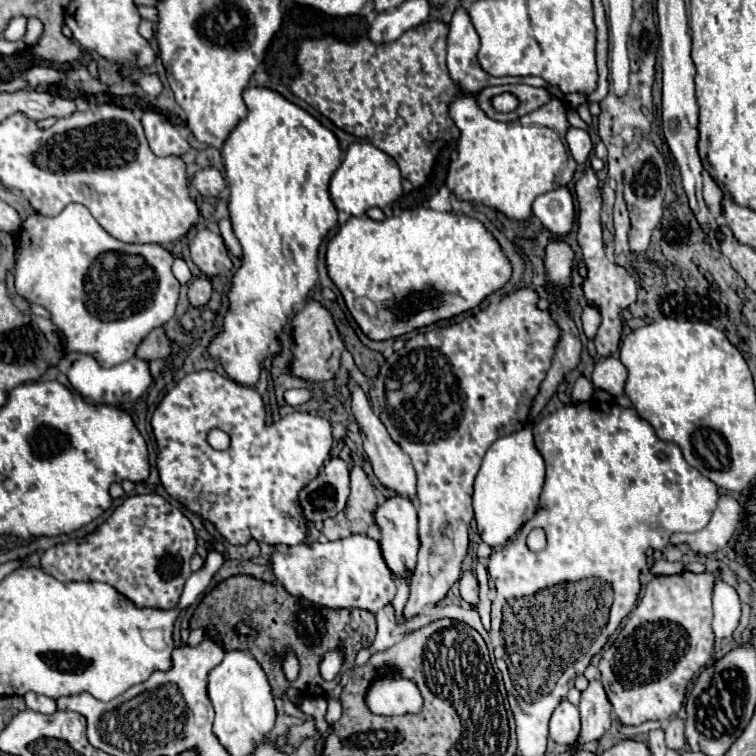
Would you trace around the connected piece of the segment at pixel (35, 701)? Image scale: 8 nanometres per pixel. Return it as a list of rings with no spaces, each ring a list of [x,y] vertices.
[[[28,692],[24,696],[26,700],[26,706],[34,712],[40,712],[40,714],[52,714],[56,712],[56,700],[48,698],[48,696],[42,696],[42,694],[36,694],[36,692]]]

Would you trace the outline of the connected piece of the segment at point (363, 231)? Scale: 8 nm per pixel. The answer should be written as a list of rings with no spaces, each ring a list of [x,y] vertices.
[[[424,206],[403,210],[382,222],[374,222],[368,216],[352,216],[328,242],[326,268],[344,296],[352,318],[370,340],[396,338],[438,320],[458,316],[502,288],[512,274],[510,262],[498,242],[478,220],[454,212],[434,212]]]

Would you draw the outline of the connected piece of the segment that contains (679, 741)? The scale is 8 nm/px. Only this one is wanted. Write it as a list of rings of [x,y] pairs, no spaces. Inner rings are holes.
[[[672,718],[666,726],[666,746],[670,750],[682,750],[686,746],[686,736],[684,736],[684,720],[682,718]]]

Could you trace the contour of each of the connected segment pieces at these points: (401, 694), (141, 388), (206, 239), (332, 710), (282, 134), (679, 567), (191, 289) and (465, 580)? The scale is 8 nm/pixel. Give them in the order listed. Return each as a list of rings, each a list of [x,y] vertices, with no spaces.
[[[388,674],[372,682],[366,694],[368,708],[374,714],[382,716],[400,716],[400,714],[416,714],[422,706],[422,696],[416,690],[414,682],[396,678]]]
[[[66,354],[58,366],[64,366],[62,370],[68,376],[70,384],[92,404],[114,404],[116,406],[116,404],[138,400],[152,382],[148,364],[144,360],[140,360],[140,358],[136,358],[136,356],[130,358],[128,362],[118,364],[118,366],[102,368],[88,354]]]
[[[206,228],[198,230],[198,234],[190,242],[190,254],[192,254],[192,262],[208,278],[226,276],[232,270],[232,260],[228,256],[222,236]]]
[[[328,698],[328,712],[326,712],[326,722],[334,724],[342,714],[342,704],[338,698]]]
[[[246,88],[244,102],[248,106],[248,116],[240,120],[222,146],[230,186],[228,210],[244,256],[240,270],[232,278],[230,310],[224,316],[224,330],[208,346],[208,352],[222,362],[226,374],[234,382],[252,386],[258,382],[262,360],[280,350],[276,334],[288,324],[292,306],[306,302],[306,294],[318,280],[318,246],[338,220],[338,212],[328,194],[328,182],[342,162],[342,152],[338,138],[328,128],[276,90]]]
[[[658,560],[652,566],[654,574],[680,574],[684,570],[684,562],[668,562],[668,560]]]
[[[194,278],[188,286],[188,302],[192,308],[202,308],[212,296],[212,282],[208,278]]]
[[[462,572],[458,578],[458,586],[460,586],[460,596],[462,600],[466,600],[468,604],[476,604],[478,602],[478,582],[474,572]]]

